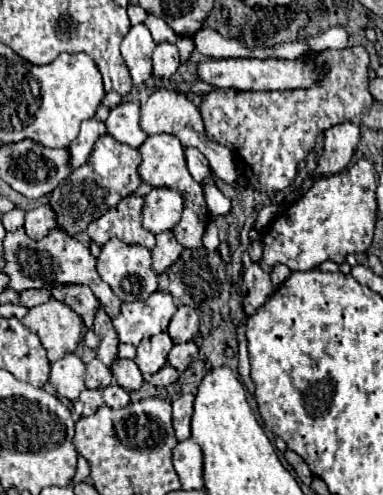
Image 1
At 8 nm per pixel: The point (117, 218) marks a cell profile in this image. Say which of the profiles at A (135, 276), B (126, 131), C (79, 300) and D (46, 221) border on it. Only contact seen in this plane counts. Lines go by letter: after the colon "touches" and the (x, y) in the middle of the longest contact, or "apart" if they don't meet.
A: touches (126, 243)
B: apart
C: apart
D: apart

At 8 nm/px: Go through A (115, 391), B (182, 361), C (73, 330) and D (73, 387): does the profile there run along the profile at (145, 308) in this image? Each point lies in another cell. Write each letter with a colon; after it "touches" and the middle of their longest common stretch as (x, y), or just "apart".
A: apart
B: apart
C: apart
D: apart

